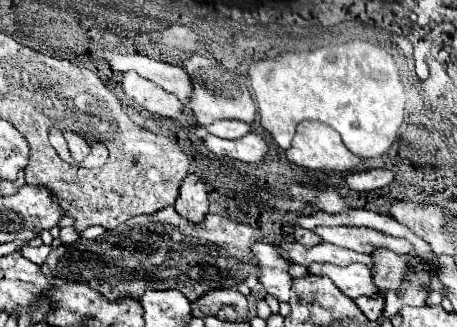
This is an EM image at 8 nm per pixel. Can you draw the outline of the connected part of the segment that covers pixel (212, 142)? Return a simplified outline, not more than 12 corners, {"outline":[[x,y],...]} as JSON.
{"outline":[[254,132],[238,140],[206,134],[202,142],[220,158],[260,162],[266,140]]}

